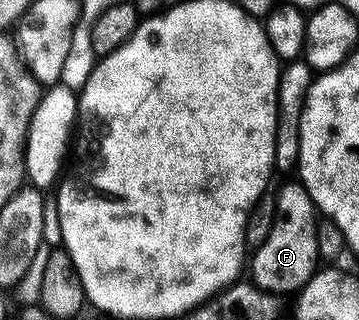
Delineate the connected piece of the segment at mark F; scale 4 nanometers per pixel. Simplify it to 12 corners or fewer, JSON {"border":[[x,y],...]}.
{"border":[[299,180],[275,190],[251,281],[289,296],[318,269],[319,211]]}

